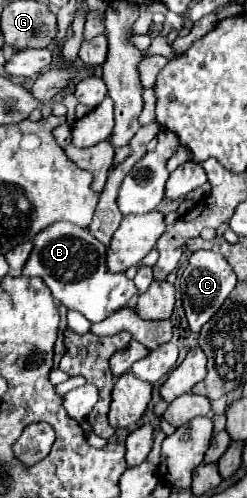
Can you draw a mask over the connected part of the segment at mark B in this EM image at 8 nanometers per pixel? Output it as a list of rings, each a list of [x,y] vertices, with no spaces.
[[[56,222],[32,238],[32,254],[24,264],[22,276],[38,276],[50,288],[52,298],[68,310],[84,314],[90,322],[102,322],[114,310],[128,304],[136,286],[124,274],[108,274],[106,248],[88,232],[88,228]]]

